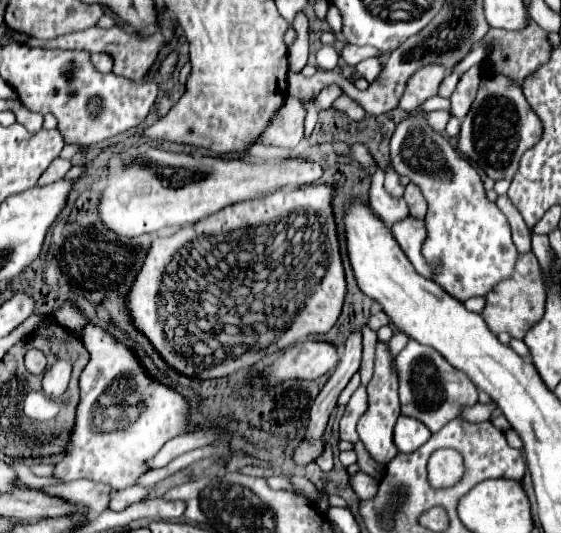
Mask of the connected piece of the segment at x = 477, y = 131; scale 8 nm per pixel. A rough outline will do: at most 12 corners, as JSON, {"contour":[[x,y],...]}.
{"contour":[[486,80],[458,150],[512,180],[542,138],[520,88]]}

